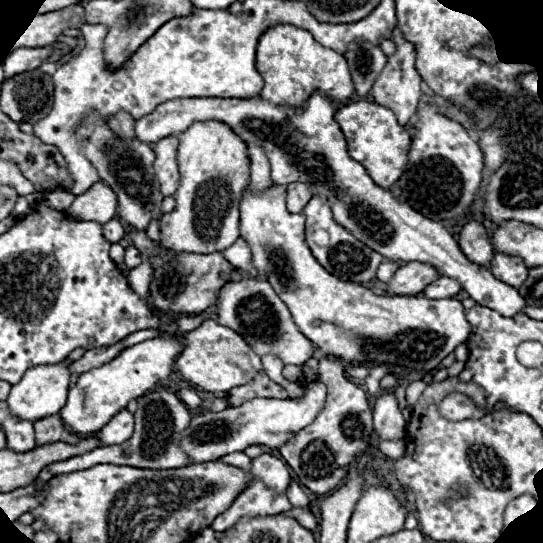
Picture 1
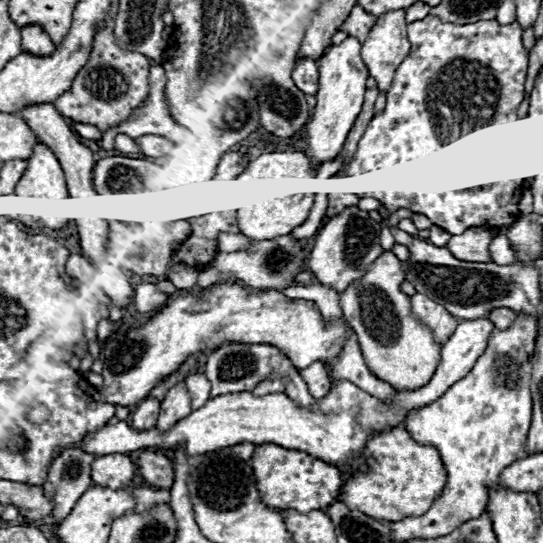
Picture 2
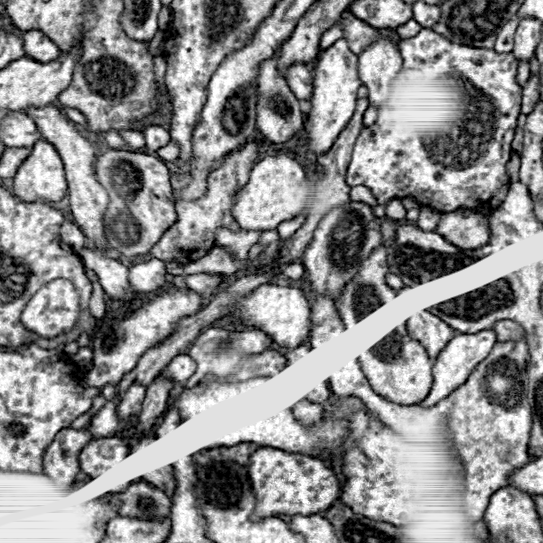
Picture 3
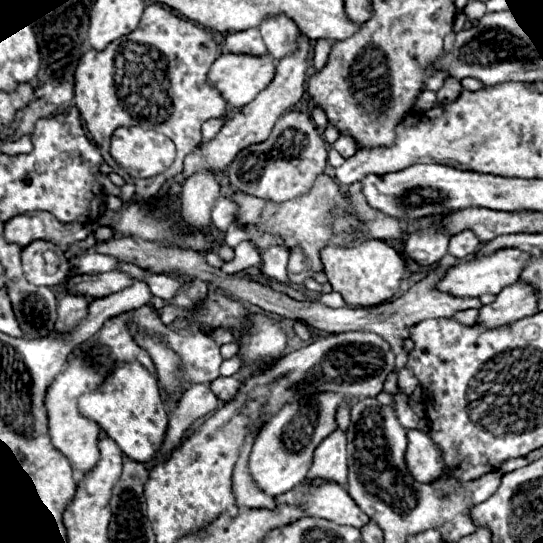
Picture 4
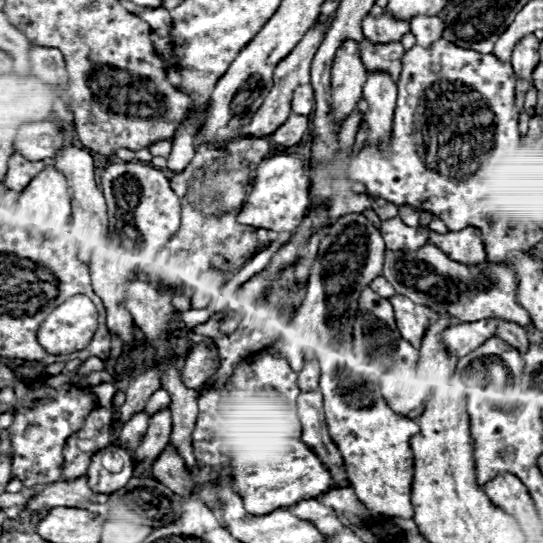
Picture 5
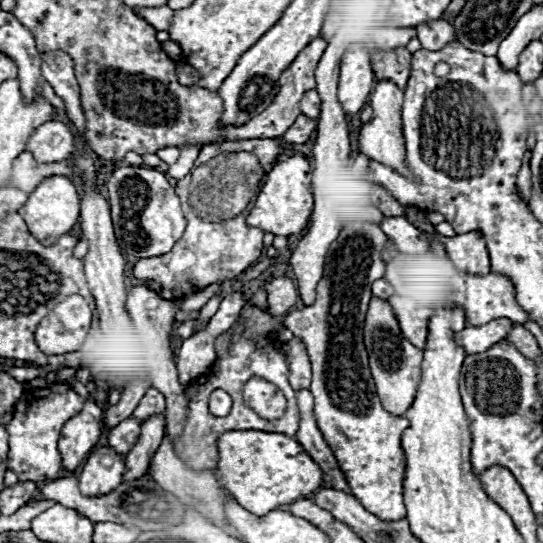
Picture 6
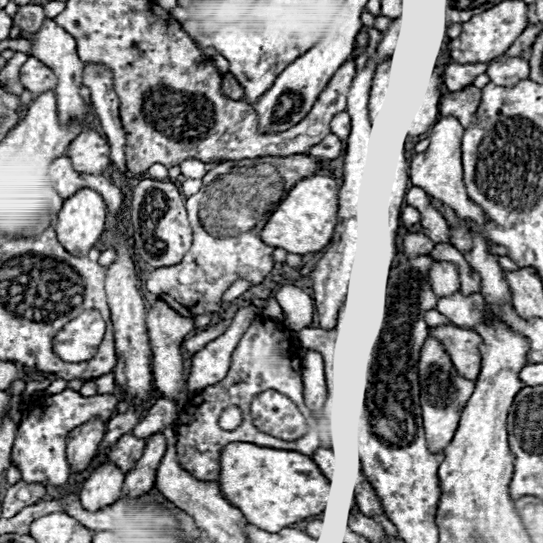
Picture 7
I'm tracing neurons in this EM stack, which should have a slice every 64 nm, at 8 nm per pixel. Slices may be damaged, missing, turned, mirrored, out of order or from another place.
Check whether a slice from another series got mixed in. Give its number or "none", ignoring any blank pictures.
none

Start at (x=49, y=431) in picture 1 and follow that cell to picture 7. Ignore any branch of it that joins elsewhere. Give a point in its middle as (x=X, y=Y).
(x=464, y=103)

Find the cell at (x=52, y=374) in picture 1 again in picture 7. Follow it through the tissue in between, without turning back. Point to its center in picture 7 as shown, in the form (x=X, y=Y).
(x=438, y=170)

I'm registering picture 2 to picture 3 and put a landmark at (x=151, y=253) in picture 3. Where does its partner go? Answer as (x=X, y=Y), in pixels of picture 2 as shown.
(x=161, y=269)

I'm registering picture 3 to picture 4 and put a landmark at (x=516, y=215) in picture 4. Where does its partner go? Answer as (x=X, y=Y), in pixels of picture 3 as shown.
(x=305, y=24)

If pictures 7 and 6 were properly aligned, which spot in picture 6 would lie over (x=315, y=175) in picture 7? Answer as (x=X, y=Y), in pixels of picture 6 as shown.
(x=291, y=156)

